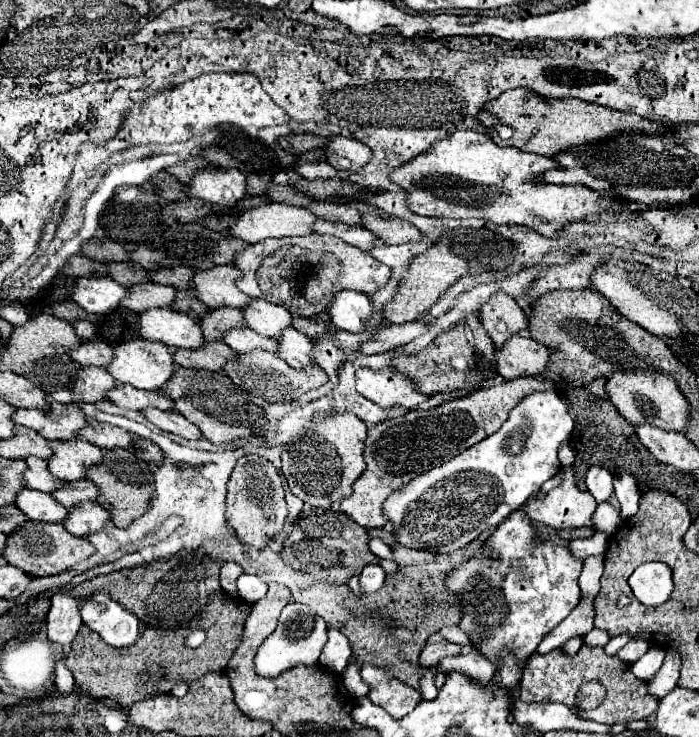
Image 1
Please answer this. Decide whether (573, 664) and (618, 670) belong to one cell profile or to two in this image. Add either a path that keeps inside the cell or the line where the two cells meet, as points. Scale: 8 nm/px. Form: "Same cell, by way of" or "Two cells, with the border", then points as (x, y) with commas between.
Same cell, by way of (596, 660)

